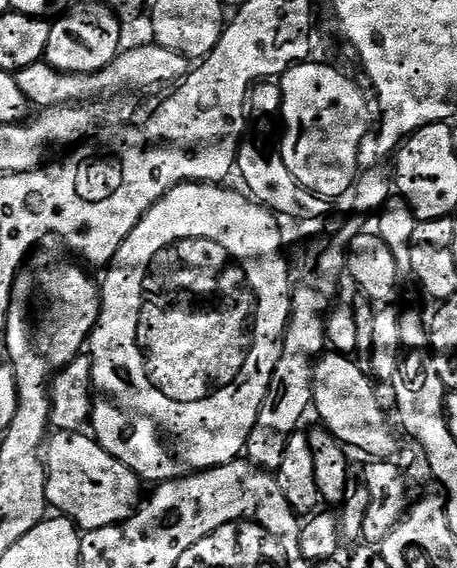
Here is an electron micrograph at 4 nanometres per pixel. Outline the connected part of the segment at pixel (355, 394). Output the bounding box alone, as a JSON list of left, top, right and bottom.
[312,353,398,461]

